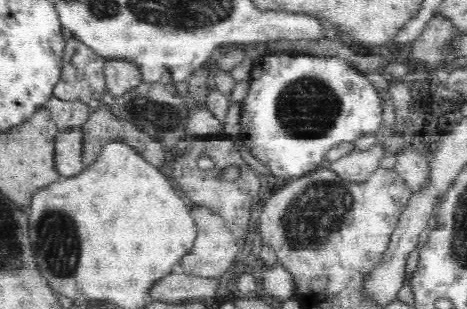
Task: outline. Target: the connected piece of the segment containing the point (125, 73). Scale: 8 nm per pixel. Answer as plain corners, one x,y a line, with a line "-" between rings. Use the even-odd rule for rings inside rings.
108,59
104,64
105,86
114,97
142,84
140,67
126,60

